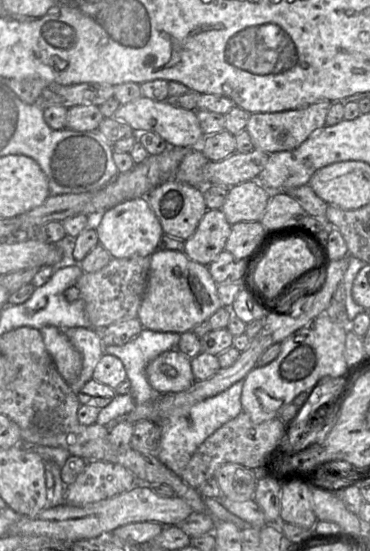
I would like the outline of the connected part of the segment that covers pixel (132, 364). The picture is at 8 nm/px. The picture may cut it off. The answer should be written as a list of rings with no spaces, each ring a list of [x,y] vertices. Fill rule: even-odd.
[[[143,329],[138,336],[122,346],[104,346],[104,352],[118,357],[131,383],[131,396],[136,405],[154,399],[159,392],[154,390],[146,377],[147,365],[163,352],[177,349],[180,334]]]

